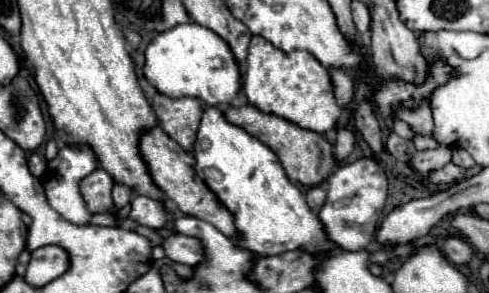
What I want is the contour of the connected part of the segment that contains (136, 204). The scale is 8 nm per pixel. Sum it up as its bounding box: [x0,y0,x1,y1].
[129,196,165,230]

